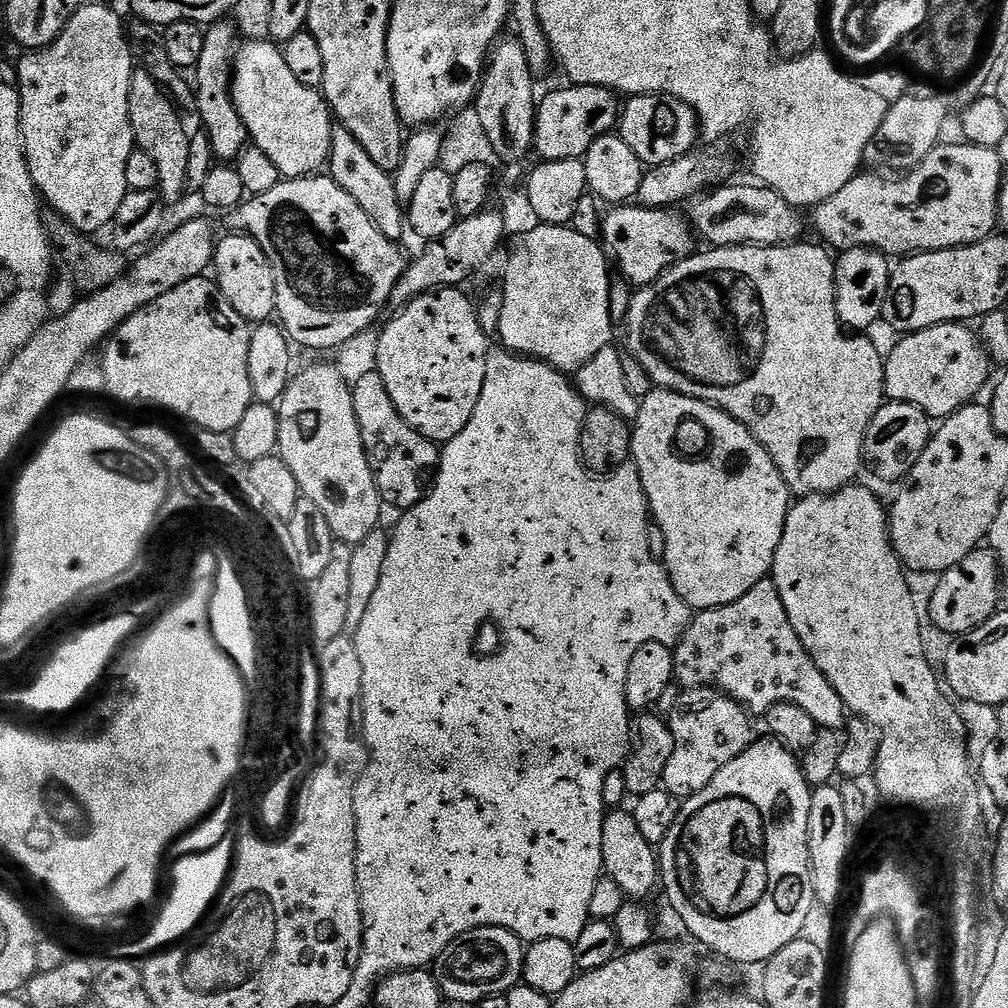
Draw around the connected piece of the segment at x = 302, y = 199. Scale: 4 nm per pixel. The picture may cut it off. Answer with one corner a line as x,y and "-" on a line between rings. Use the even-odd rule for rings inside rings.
328,174
281,179
274,190
245,199
230,219
237,233
256,239
270,262
276,279
275,315
289,341
316,352
339,350
350,338
371,329
380,311
389,307
392,292
406,267
406,260
396,249
399,247
384,237
382,230
366,218
362,206

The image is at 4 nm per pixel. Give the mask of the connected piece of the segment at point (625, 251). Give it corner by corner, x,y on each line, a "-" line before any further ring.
632,206
613,207
610,210
613,212
605,214
600,232
604,235
603,247
610,253
615,267
616,264
620,267
621,274
632,286
652,284
667,268
697,251
697,237
683,215
675,216
672,213
675,211
668,208
630,207

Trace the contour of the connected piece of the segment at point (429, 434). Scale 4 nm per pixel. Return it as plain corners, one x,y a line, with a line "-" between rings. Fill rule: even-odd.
445,286
416,296
403,305
392,316
392,321
379,329
375,371
380,373
382,382
402,418
428,440
443,446
462,434
462,426
470,422
474,406
482,394
482,382
486,382
486,358
490,351
489,333
482,330
480,313
470,297
456,286

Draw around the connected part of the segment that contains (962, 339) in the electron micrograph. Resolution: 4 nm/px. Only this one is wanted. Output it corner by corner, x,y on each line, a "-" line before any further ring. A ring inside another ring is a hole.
964,322
954,324
935,324
926,330
910,332
899,337
900,340
884,356
884,395
894,403
909,403
933,421
943,422
953,416
958,409
966,407
977,399
976,396
984,388
988,375
994,370
994,364
988,357
988,352
981,337
971,332

